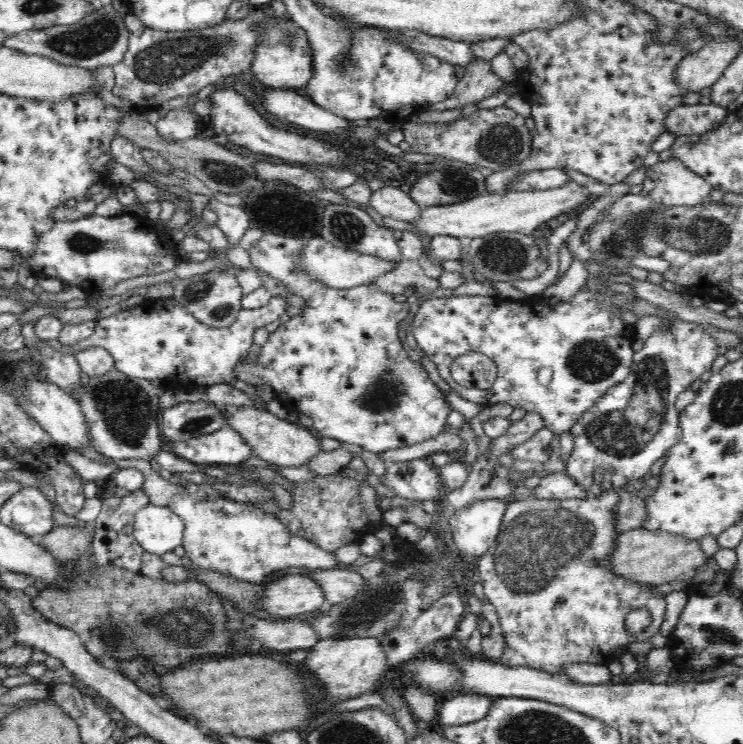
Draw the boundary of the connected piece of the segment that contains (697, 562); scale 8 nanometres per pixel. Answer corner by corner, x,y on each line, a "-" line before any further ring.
642,528
618,533
614,554
610,556
610,571
614,575
629,578
632,582
640,582
654,587
660,586
664,582
684,582
691,579
700,566
704,566
704,564
708,564
708,560
712,560
712,557
709,558
702,552
699,542
700,540
686,540
678,535
648,531

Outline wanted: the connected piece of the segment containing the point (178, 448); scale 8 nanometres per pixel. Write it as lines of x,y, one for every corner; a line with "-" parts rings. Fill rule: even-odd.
224,426
212,434
202,435
190,440
173,442
174,454
187,461
198,464
224,464
229,466
242,466
244,460
255,456
245,440
232,427

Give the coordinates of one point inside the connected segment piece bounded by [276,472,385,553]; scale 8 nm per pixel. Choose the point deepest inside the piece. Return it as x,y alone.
328,511

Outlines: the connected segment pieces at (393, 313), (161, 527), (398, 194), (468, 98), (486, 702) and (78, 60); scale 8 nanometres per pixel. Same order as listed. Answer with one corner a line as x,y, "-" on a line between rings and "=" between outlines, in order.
266,232
263,233
260,240
255,247
249,250
249,257
252,264
263,271
266,271
270,276
283,282
289,290
294,292
294,295
302,297
307,303
307,307
302,310
303,314
298,317
292,317
287,322
279,325
277,329
268,335
268,340
261,346
260,355
255,362
248,362
246,357
242,357
241,361
235,366
234,376
237,380
242,380
246,384
252,384
254,386
262,384
270,384
274,390
274,394
279,398
281,404
291,412
303,412
313,420
313,425
321,438
336,438
341,442
347,442
350,444
357,444
368,452
384,452
391,448
402,448
403,446
412,446
413,444
420,444
424,440
430,440
430,438
436,438
438,433
443,430
444,424
446,424
446,417
450,414
452,407
446,403
442,391
439,392
437,386
430,379
430,376
424,370
421,361
420,363
414,363
406,351
402,341
398,337
398,323
404,318
410,316
409,310
412,310
412,306
408,302
395,302
394,296
382,293
378,289
368,285
356,286
355,288
342,288
334,289
328,287
317,280
313,280
299,270
299,252
301,248
309,241
306,238
282,238
277,234
=
149,504
136,515
134,539
145,552
165,555
181,546
185,525
170,508
=
388,185
372,191
369,204
371,210
383,218
389,216
410,223
419,217
422,210
422,207
418,206
409,194
=
476,58
464,70
464,76
459,80
454,95
442,102
430,104
427,109
444,112
473,102
479,103
503,90
504,84
505,82
492,71
491,62
486,62
484,58
=
474,692
458,693
443,699
438,707
438,716
433,728
460,726
476,722
486,716
493,698
=
111,4
96,7
92,14
82,18
78,24
56,25
43,30
30,30
16,34
4,42
4,47
26,55
38,55
50,58
50,61
62,62
62,65
76,66
82,69
96,69
100,66
114,67
122,62
129,50
130,32
125,18
114,10

